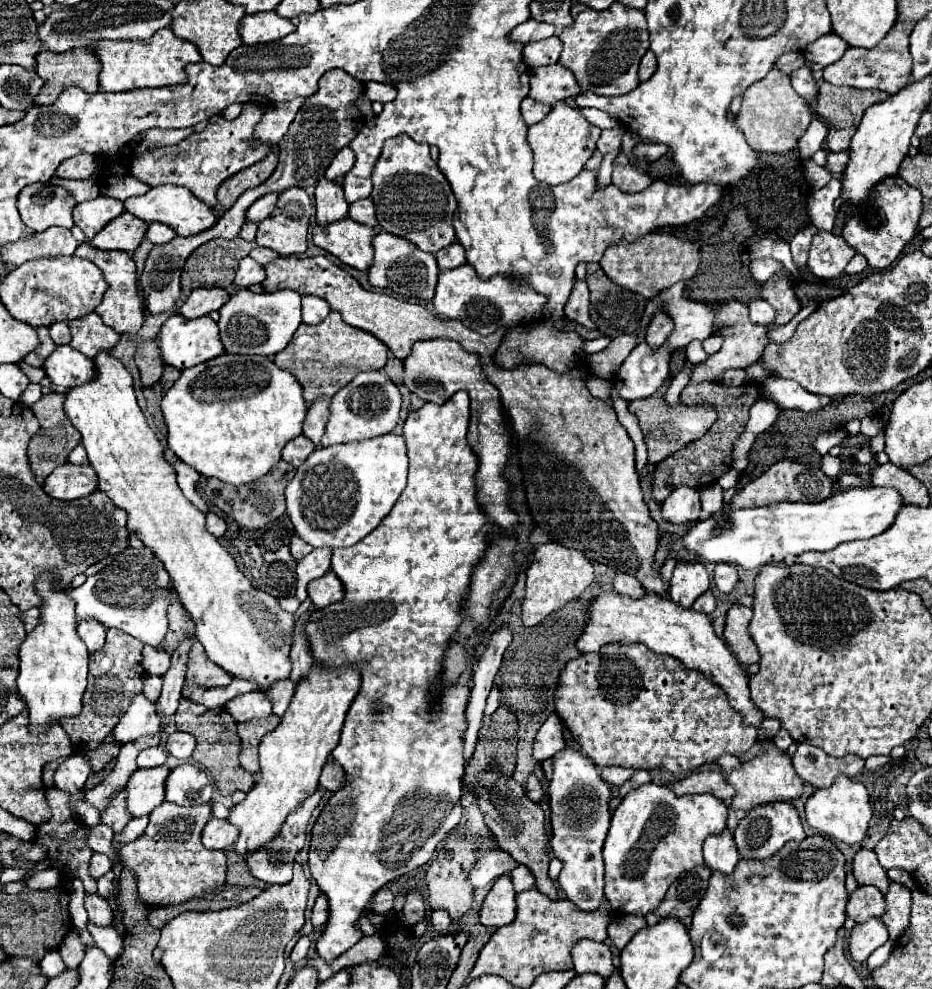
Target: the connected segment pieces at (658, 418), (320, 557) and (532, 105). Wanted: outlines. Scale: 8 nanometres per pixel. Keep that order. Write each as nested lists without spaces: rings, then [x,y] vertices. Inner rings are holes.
[[[670,379],[666,381],[666,385],[662,387],[662,391],[654,393],[652,397],[648,399],[640,399],[640,401],[632,401],[628,405],[630,413],[638,417],[638,423],[640,423],[640,429],[644,433],[644,441],[646,441],[646,447],[648,447],[648,463],[656,465],[658,461],[666,459],[668,455],[672,455],[674,451],[678,451],[680,447],[684,447],[686,443],[702,437],[710,425],[714,423],[716,419],[716,413],[710,405],[696,405],[696,407],[686,407],[686,405],[676,405],[676,407],[670,407],[668,403],[664,403],[662,395],[666,393],[666,387],[668,387]]]
[[[314,549],[310,555],[306,555],[302,561],[298,561],[296,575],[298,575],[298,585],[296,585],[296,599],[304,601],[306,599],[306,585],[312,579],[322,577],[330,569],[330,549]]]
[[[526,97],[520,105],[520,113],[522,113],[522,119],[526,125],[534,125],[538,123],[540,119],[544,119],[550,111],[550,105],[542,105],[542,103],[536,103],[532,101],[530,97]]]

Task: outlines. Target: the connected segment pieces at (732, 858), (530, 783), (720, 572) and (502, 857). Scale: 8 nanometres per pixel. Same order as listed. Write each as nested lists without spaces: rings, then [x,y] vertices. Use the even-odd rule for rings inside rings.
[[[726,829],[720,835],[708,837],[704,841],[704,863],[712,871],[720,871],[724,875],[730,875],[738,863],[740,855],[734,845],[732,833]]]
[[[530,775],[528,781],[526,781],[526,795],[528,795],[532,801],[536,801],[536,803],[540,803],[540,801],[546,797],[546,791],[544,791],[542,783],[540,783],[534,775]]]
[[[726,563],[716,565],[716,569],[714,569],[714,573],[712,573],[712,579],[714,579],[718,591],[722,591],[722,593],[730,593],[730,591],[734,589],[736,581],[738,581],[736,567],[734,567],[734,565],[726,565]]]
[[[494,849],[494,851],[484,851],[482,857],[476,861],[474,869],[468,873],[468,881],[472,885],[472,889],[476,887],[484,887],[486,883],[490,883],[496,875],[504,875],[510,873],[518,863],[502,849]]]

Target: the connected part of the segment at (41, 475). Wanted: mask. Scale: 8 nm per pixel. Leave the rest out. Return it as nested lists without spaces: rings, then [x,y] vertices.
[[[52,391],[50,395],[44,395],[38,403],[34,403],[30,409],[34,411],[34,415],[40,421],[40,431],[32,437],[30,447],[28,447],[28,459],[30,459],[30,467],[32,473],[36,477],[36,481],[42,485],[44,479],[58,467],[64,465],[68,461],[68,455],[74,447],[80,445],[80,433],[70,425],[70,421],[64,415],[64,393],[56,393]]]

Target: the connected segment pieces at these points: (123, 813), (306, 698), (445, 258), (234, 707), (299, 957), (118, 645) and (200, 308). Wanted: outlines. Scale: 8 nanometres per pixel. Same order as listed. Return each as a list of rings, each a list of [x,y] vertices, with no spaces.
[[[124,791],[116,793],[114,799],[112,799],[112,803],[110,803],[108,809],[102,813],[102,819],[100,819],[104,825],[112,827],[114,833],[122,833],[124,827],[128,825],[128,821],[132,819],[130,813],[126,811],[126,801],[124,801],[124,799],[126,799]]]
[[[312,667],[310,675],[296,685],[294,699],[286,709],[280,725],[266,733],[260,741],[260,777],[248,791],[246,799],[230,809],[228,821],[240,827],[240,835],[234,843],[234,851],[240,857],[266,849],[266,845],[278,837],[286,817],[306,801],[318,789],[318,777],[326,763],[326,757],[340,741],[346,711],[360,689],[360,677],[356,667],[340,667],[336,671],[322,671]]]
[[[452,243],[452,245],[448,245],[446,249],[440,249],[440,251],[436,253],[436,261],[438,261],[440,271],[460,267],[462,263],[466,263],[466,257],[464,257],[464,249],[462,249],[462,245],[460,245],[460,243]]]
[[[258,691],[230,699],[226,703],[226,709],[238,723],[254,719],[254,717],[266,717],[272,713],[272,707],[270,703],[266,703],[264,693],[258,693]]]
[[[300,937],[298,943],[296,943],[294,949],[292,949],[290,959],[292,959],[294,963],[302,963],[302,961],[306,959],[306,955],[308,955],[308,949],[310,949],[310,937]]]
[[[108,629],[106,633],[106,645],[90,655],[88,665],[88,689],[84,693],[84,707],[82,713],[76,719],[62,721],[64,731],[68,733],[72,745],[76,749],[96,749],[116,727],[122,713],[126,713],[130,705],[130,697],[142,693],[142,641],[130,637],[128,633],[122,633],[118,629]]]
[[[198,287],[190,293],[190,297],[178,309],[178,313],[188,319],[196,319],[212,311],[218,311],[226,299],[230,299],[230,293],[222,287]]]

